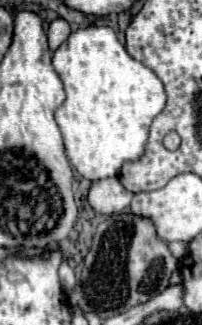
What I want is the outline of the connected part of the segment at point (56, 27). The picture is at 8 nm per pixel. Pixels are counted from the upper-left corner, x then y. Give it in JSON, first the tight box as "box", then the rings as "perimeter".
{"box":[48,18,70,52],"perimeter":[[[62,18],[54,20],[54,22],[50,24],[50,28],[48,28],[48,44],[50,44],[50,50],[56,52],[56,48],[58,48],[68,36],[70,36],[70,26],[68,26],[68,22],[62,20]]]}

